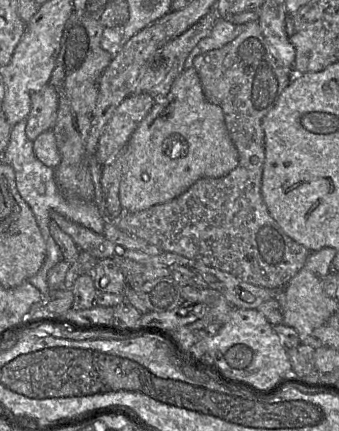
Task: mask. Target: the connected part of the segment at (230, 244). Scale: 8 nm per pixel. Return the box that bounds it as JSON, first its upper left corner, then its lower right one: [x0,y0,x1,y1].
[115,21,310,290]

